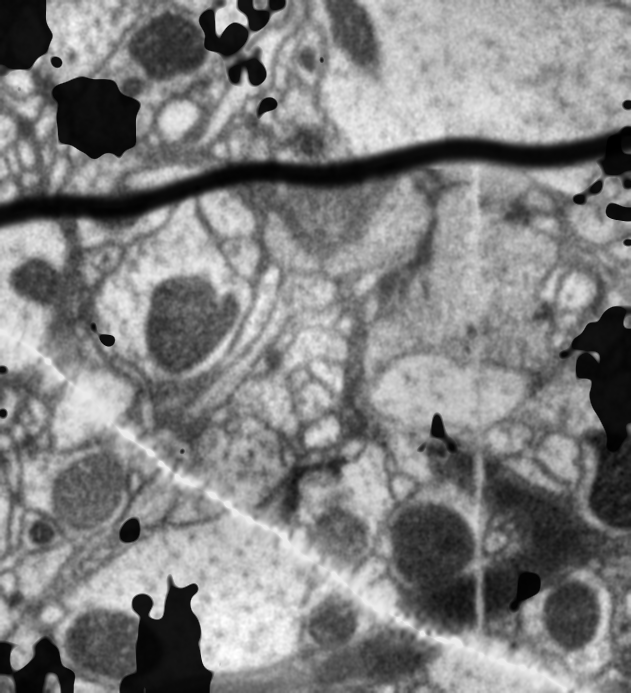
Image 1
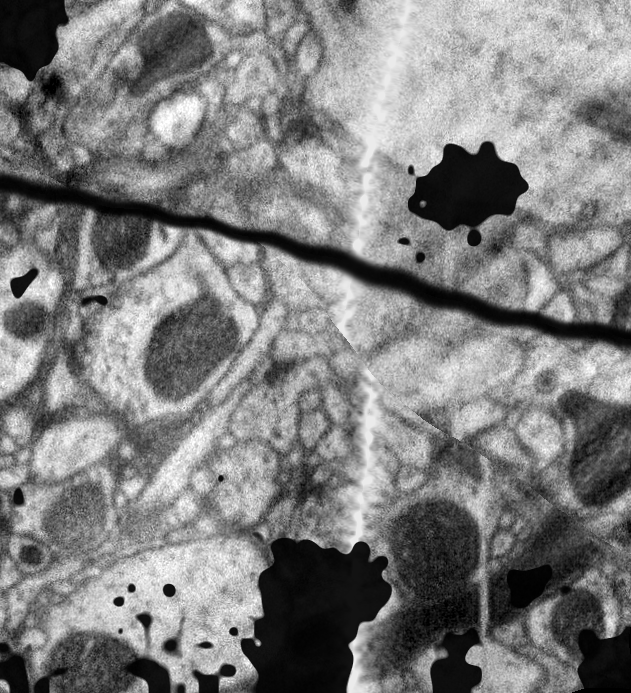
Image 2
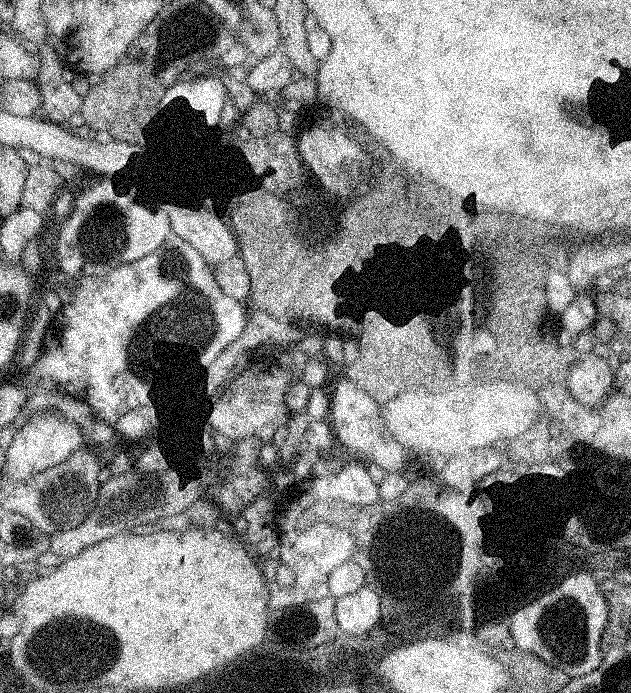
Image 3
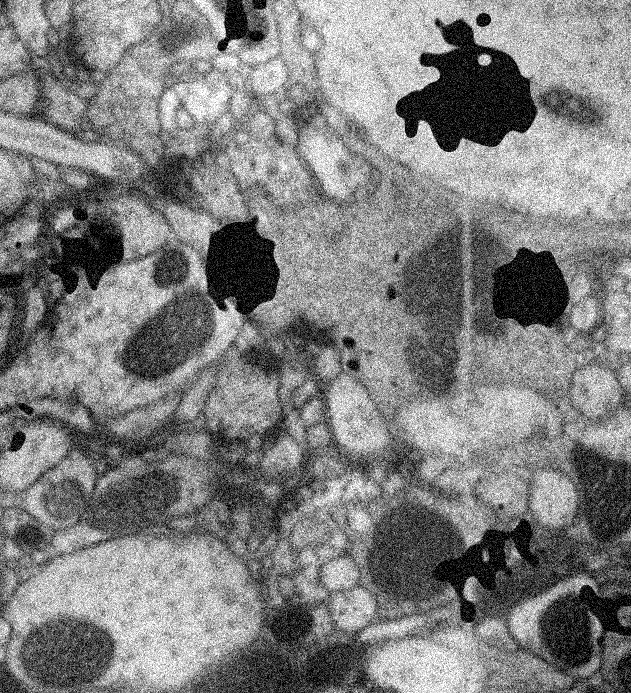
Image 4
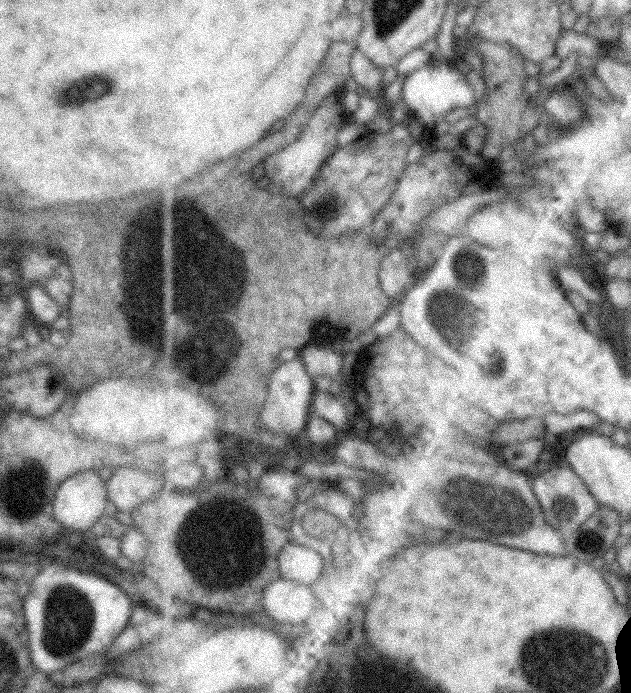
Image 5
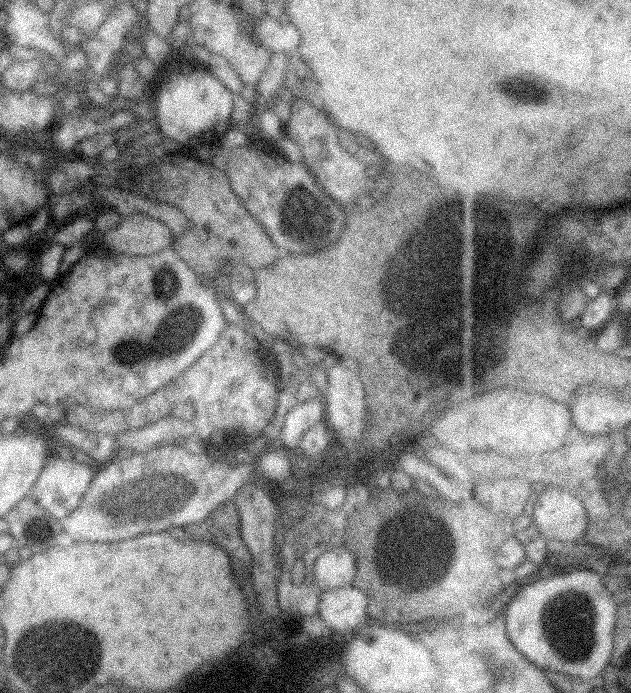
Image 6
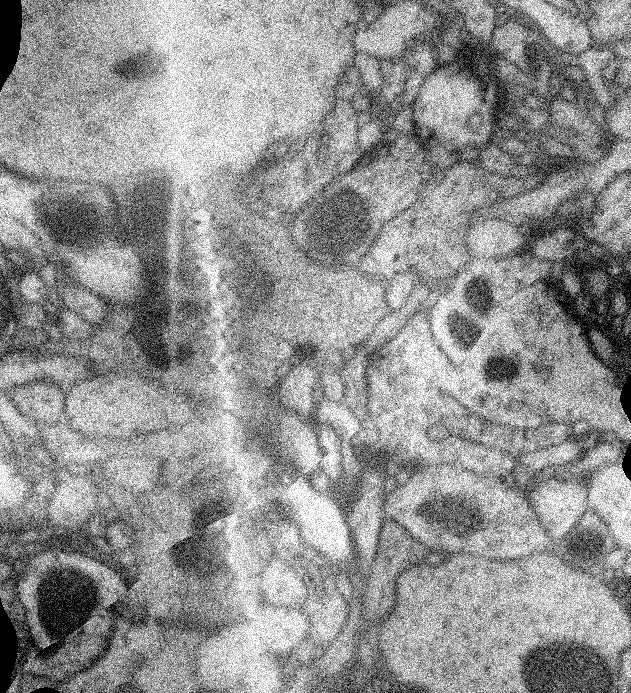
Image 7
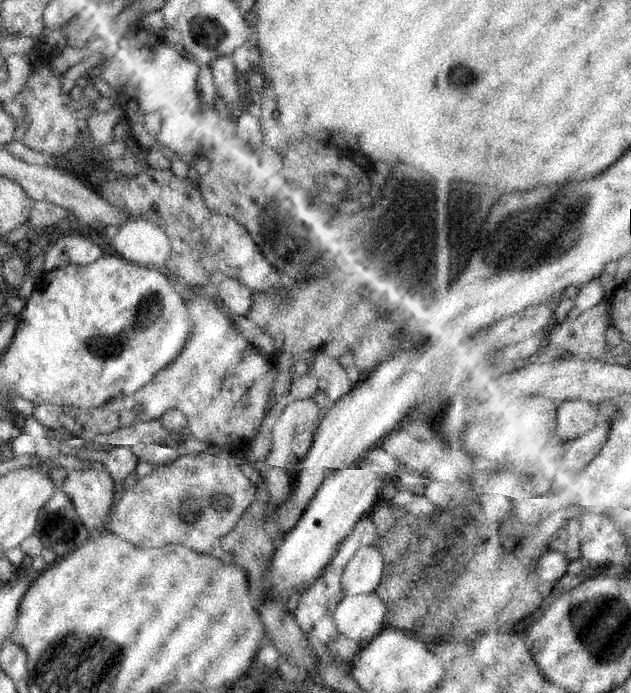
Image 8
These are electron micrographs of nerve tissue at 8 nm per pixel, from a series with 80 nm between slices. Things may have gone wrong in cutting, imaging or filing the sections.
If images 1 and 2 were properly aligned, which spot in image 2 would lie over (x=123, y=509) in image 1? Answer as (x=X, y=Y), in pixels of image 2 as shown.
(x=111, y=533)

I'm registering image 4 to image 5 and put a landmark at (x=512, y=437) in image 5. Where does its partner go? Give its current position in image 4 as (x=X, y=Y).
(x=113, y=429)

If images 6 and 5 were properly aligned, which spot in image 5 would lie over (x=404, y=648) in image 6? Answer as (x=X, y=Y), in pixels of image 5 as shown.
(x=231, y=640)

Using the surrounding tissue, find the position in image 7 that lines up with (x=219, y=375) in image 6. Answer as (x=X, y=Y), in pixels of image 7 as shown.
(x=424, y=377)

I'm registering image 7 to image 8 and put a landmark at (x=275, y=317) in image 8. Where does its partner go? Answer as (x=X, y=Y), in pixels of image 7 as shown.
(x=355, y=315)

